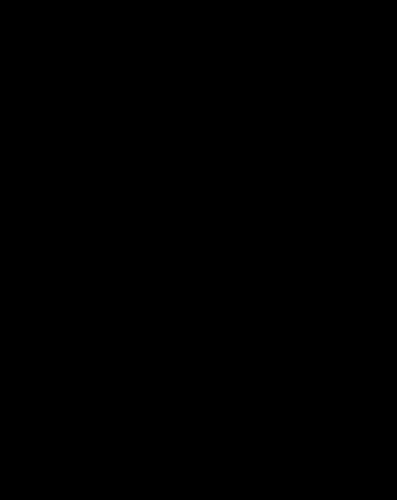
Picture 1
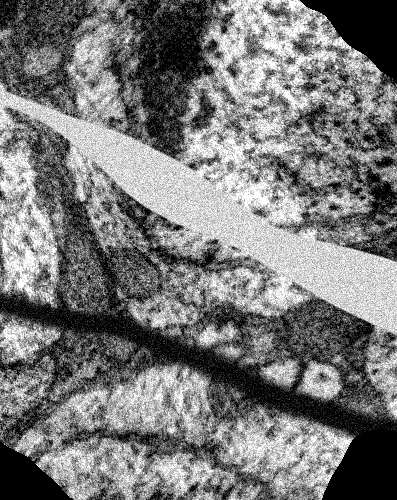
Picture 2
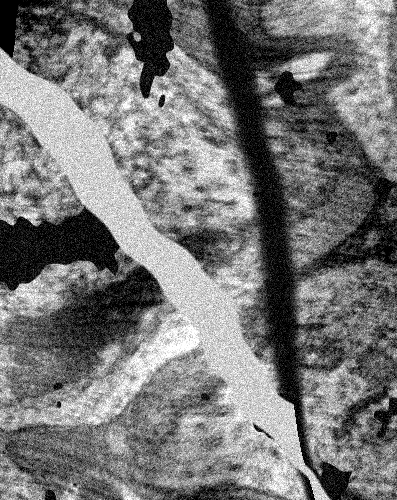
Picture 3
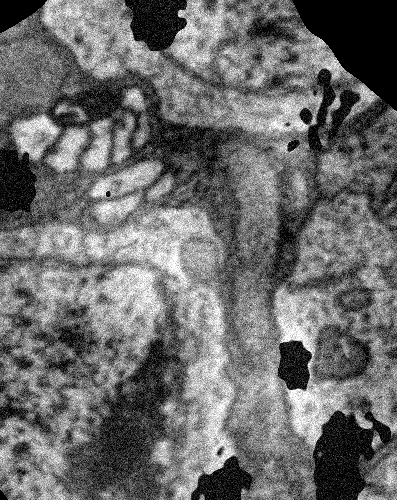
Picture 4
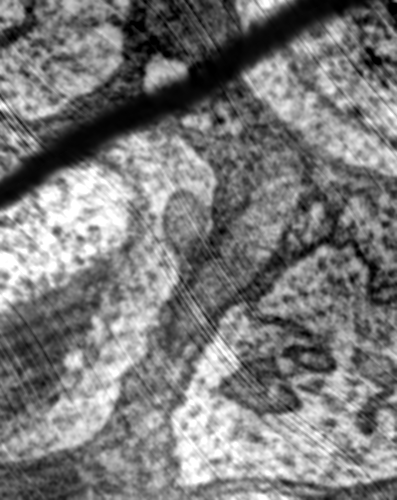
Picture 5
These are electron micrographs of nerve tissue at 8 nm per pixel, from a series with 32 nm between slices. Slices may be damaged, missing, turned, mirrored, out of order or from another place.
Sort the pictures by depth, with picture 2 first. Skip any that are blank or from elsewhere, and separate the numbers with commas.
2, 3, 5, 4

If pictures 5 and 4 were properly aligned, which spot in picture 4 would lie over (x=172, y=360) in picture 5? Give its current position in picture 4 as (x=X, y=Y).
(x=261, y=376)

